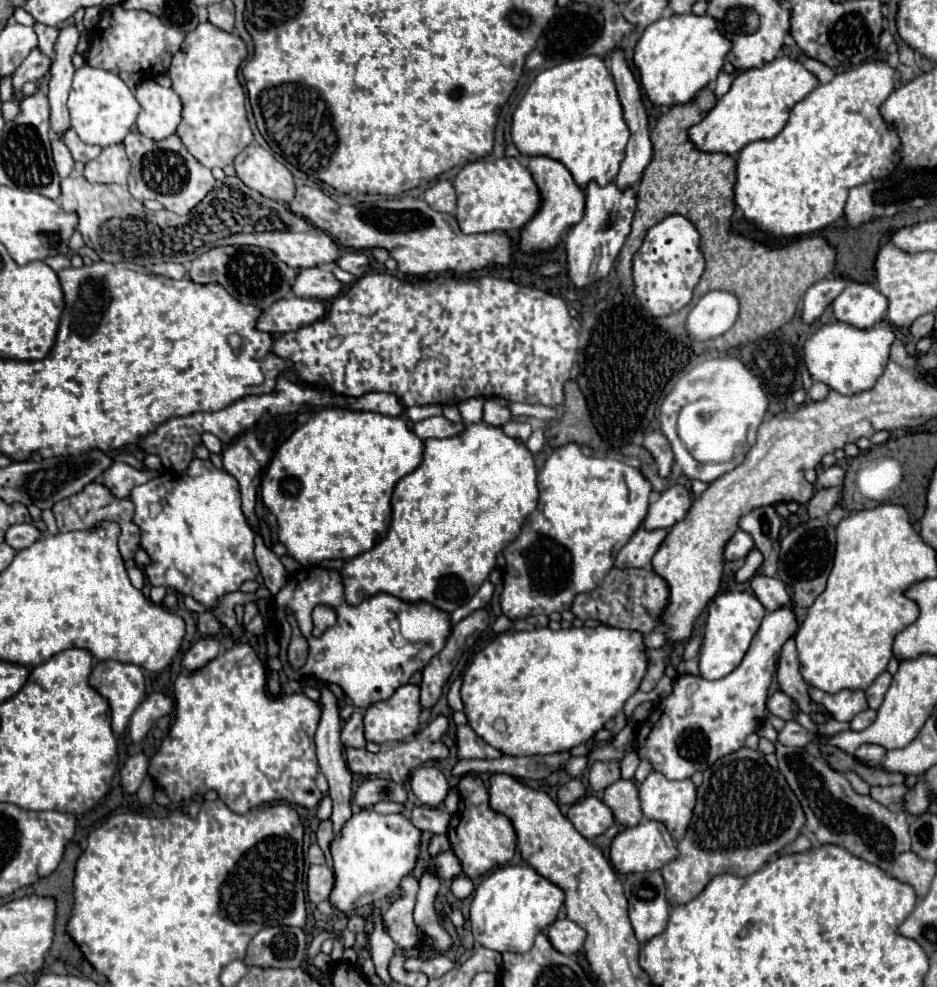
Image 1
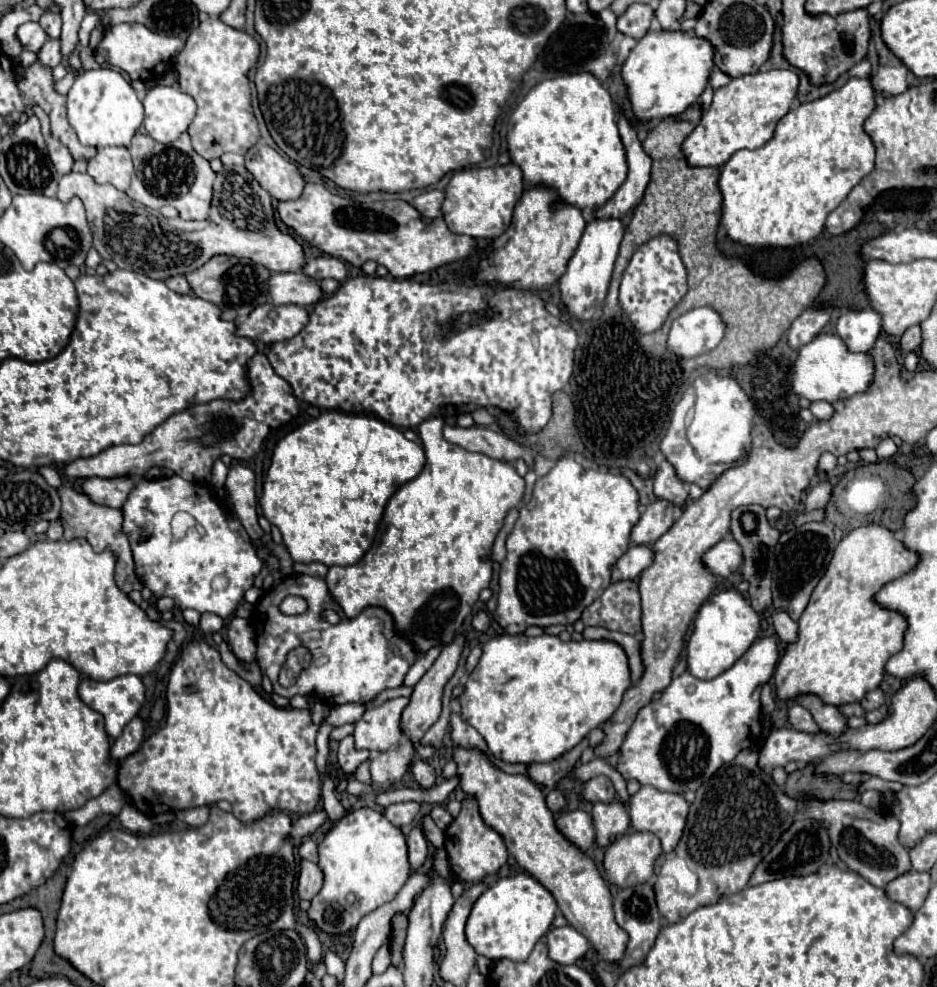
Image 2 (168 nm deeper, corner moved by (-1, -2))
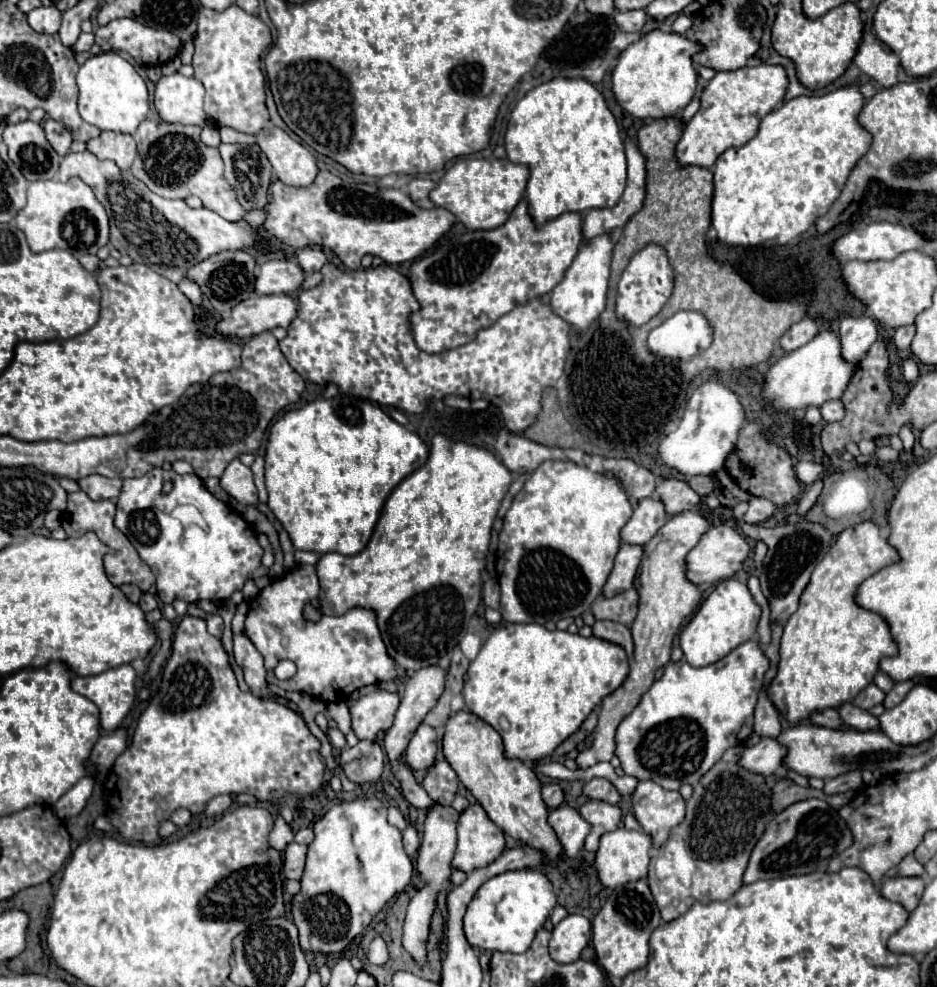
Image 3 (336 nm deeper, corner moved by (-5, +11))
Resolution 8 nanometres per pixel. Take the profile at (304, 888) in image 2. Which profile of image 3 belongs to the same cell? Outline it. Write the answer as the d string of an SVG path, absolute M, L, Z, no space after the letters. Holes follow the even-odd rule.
M292 841L286 851L284 851L284 875L288 879L296 879L300 881L302 875L304 875L304 867L306 867L306 853L308 853L308 847L306 845L300 845L296 841Z

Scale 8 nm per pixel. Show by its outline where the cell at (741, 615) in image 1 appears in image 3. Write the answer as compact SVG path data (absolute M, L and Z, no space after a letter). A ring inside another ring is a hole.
M738 579L720 581L718 587L700 605L692 621L680 633L680 647L684 651L686 661L692 667L704 667L726 657L732 649L754 637L756 625L760 621L760 613L762 613L760 605L752 599L744 583L740 583Z

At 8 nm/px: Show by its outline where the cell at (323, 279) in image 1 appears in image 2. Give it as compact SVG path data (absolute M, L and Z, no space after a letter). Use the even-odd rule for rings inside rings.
M278 272L270 276L268 294L274 306L298 304L310 306L322 298L322 290L316 280L308 278L302 272Z

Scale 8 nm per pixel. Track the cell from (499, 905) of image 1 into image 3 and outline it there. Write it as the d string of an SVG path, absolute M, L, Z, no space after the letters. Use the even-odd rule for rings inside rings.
M538 869L506 871L488 879L474 895L464 915L464 933L470 945L486 951L524 953L536 931L542 929L556 905L552 883Z

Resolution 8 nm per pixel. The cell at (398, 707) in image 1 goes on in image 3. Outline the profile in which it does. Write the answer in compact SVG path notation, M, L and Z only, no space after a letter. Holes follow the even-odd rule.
M376 691L358 697L350 705L352 729L358 739L376 739L380 731L388 731L396 709L400 705L400 695L390 691Z

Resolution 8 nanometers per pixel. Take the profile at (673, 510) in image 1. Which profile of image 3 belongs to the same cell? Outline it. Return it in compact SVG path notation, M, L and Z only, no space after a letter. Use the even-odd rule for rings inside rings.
M646 497L638 501L634 515L620 531L622 541L632 545L646 545L656 535L656 531L666 523L666 519L668 515L662 501L656 497Z

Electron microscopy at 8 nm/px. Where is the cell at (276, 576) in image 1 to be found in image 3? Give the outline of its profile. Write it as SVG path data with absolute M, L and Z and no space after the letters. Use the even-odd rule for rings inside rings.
M238 459L230 461L224 475L220 477L220 485L228 495L232 495L242 505L256 505L258 503L258 493L256 493L252 471L250 471L250 467L240 463Z

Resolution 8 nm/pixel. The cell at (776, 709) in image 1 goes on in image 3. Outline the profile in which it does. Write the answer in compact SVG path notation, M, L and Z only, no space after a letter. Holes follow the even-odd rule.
M836 709L814 711L814 713L810 713L810 721L814 725L822 725L822 727L830 727L830 729L840 729L842 727L842 721L840 721Z

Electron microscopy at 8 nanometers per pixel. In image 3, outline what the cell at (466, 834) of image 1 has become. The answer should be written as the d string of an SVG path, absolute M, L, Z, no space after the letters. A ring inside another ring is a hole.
M480 803L470 805L458 819L458 847L452 867L470 873L496 861L504 851L504 833L488 819Z

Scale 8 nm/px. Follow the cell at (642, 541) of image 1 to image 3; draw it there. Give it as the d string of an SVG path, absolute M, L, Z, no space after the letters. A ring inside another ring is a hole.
M630 543L620 545L620 551L616 555L616 561L614 561L614 569L604 585L606 597L612 597L614 593L620 593L620 591L626 591L632 587L642 553L644 553L644 549L640 545L630 545Z

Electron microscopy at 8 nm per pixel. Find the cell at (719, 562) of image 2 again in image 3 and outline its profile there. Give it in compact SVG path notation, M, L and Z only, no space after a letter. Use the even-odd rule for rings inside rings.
M712 525L702 535L702 539L698 541L698 545L686 555L688 577L696 585L718 583L722 579L730 579L742 567L742 563L748 557L748 553L750 553L750 547L748 547L746 539L732 525Z

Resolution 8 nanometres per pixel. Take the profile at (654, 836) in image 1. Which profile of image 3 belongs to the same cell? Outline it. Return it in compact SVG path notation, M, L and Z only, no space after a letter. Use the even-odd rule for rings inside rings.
M620 827L612 833L604 833L600 847L596 851L596 861L594 861L602 885L614 889L628 881L638 881L646 877L648 863L650 863L650 849L652 849L652 837L644 831L630 831Z

